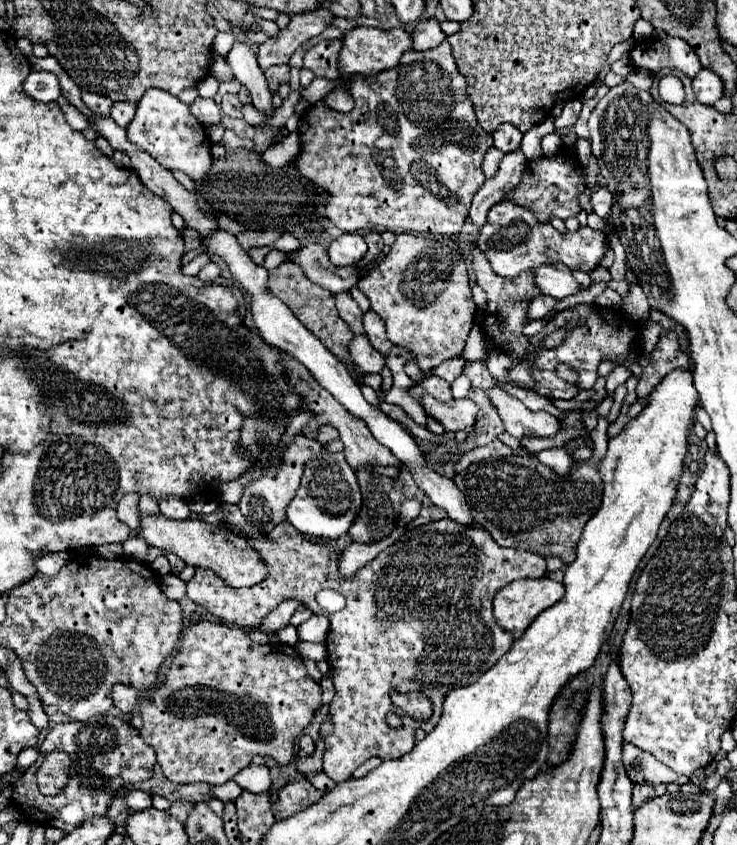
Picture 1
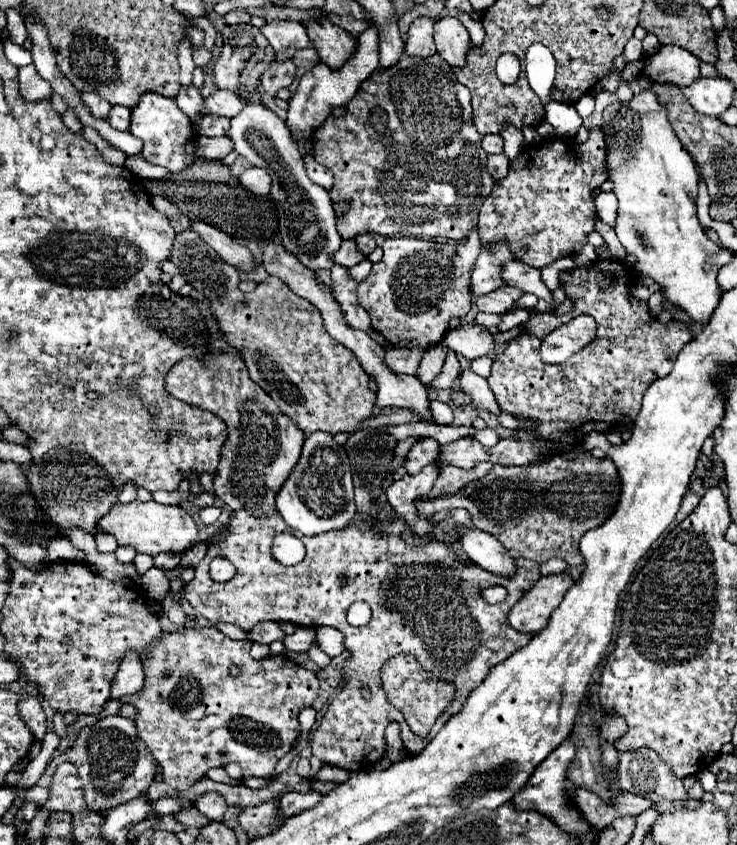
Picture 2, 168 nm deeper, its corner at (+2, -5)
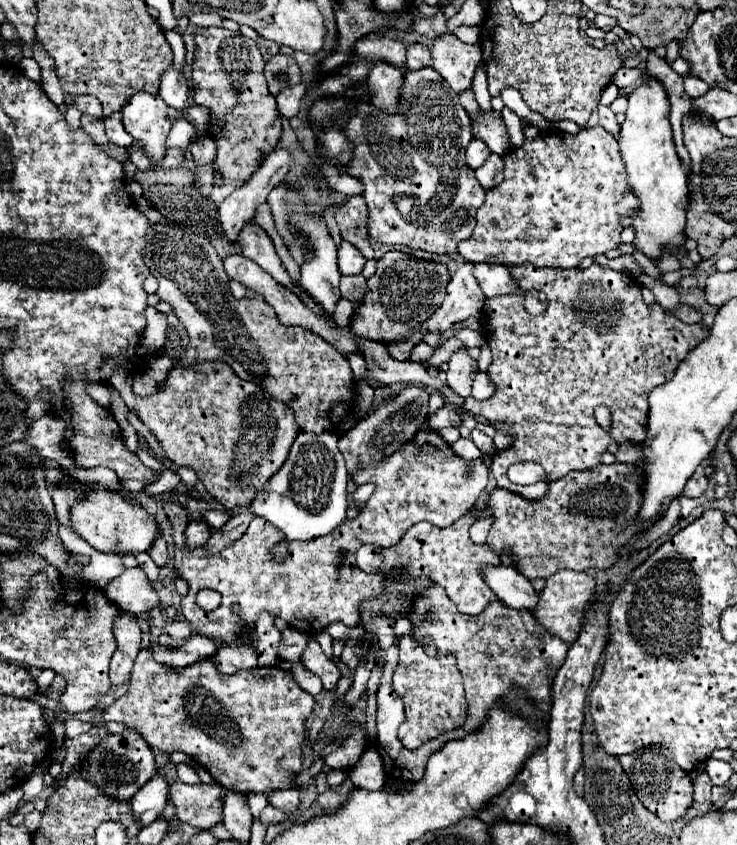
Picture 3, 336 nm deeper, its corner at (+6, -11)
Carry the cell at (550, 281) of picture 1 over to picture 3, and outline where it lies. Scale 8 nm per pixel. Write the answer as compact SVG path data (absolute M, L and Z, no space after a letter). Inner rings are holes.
M474 264L472 274L476 276L476 282L486 296L502 296L518 290L516 282L508 274L508 268L500 264Z

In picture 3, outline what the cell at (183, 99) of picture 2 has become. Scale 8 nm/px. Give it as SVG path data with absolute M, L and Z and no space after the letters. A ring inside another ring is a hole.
M174 66L164 70L164 76L160 76L160 92L158 96L174 106L176 110L184 110L188 104L188 86L186 86L186 78L182 76L180 70L176 70Z

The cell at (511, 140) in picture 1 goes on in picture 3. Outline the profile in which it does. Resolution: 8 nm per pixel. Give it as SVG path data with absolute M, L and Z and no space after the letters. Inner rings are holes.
M472 140L472 142L468 144L468 148L466 148L466 164L468 164L472 170L476 170L478 166L484 164L484 160L488 158L488 154L490 154L490 150L486 148L484 142Z

